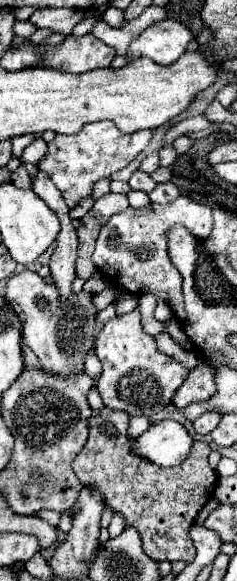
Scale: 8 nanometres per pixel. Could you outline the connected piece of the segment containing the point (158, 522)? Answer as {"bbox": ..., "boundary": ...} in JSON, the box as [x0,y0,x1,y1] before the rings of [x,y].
{"bbox":[73,408,217,562],"boundary":[[[103,408],[101,412],[93,412],[91,416],[91,432],[85,448],[81,454],[77,454],[73,462],[73,470],[83,486],[97,488],[103,502],[111,506],[115,512],[123,514],[125,526],[133,526],[143,542],[143,552],[155,560],[155,562],[193,562],[195,558],[195,546],[189,538],[189,528],[193,526],[199,510],[213,498],[215,486],[217,486],[217,474],[209,468],[209,444],[195,442],[187,460],[173,468],[161,468],[157,464],[149,464],[149,460],[139,460],[139,456],[133,456],[129,452],[131,438],[127,436],[129,416],[125,412],[113,412],[109,408]]]}

